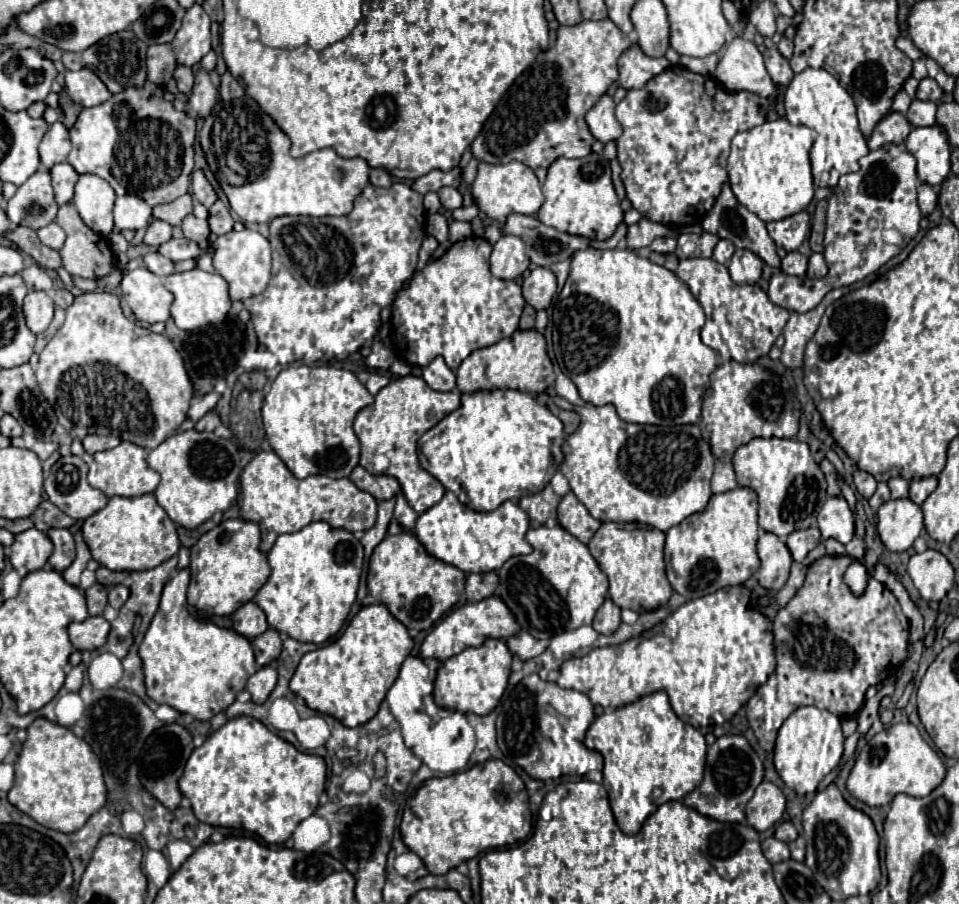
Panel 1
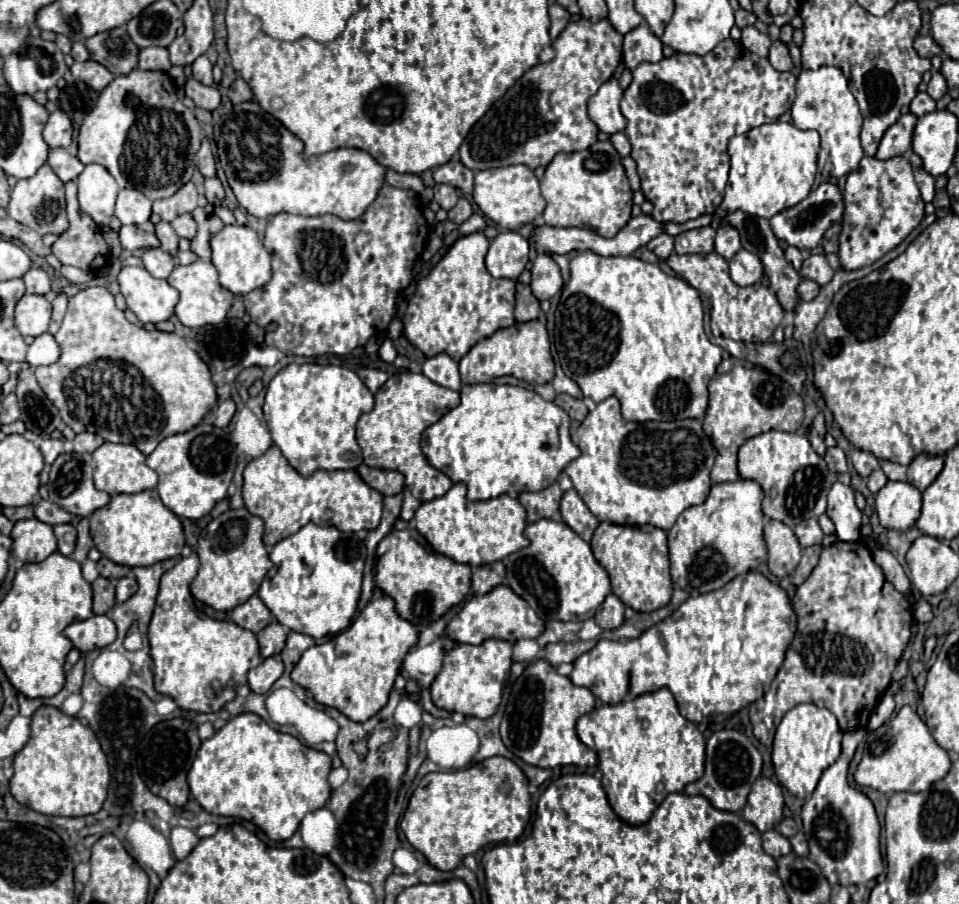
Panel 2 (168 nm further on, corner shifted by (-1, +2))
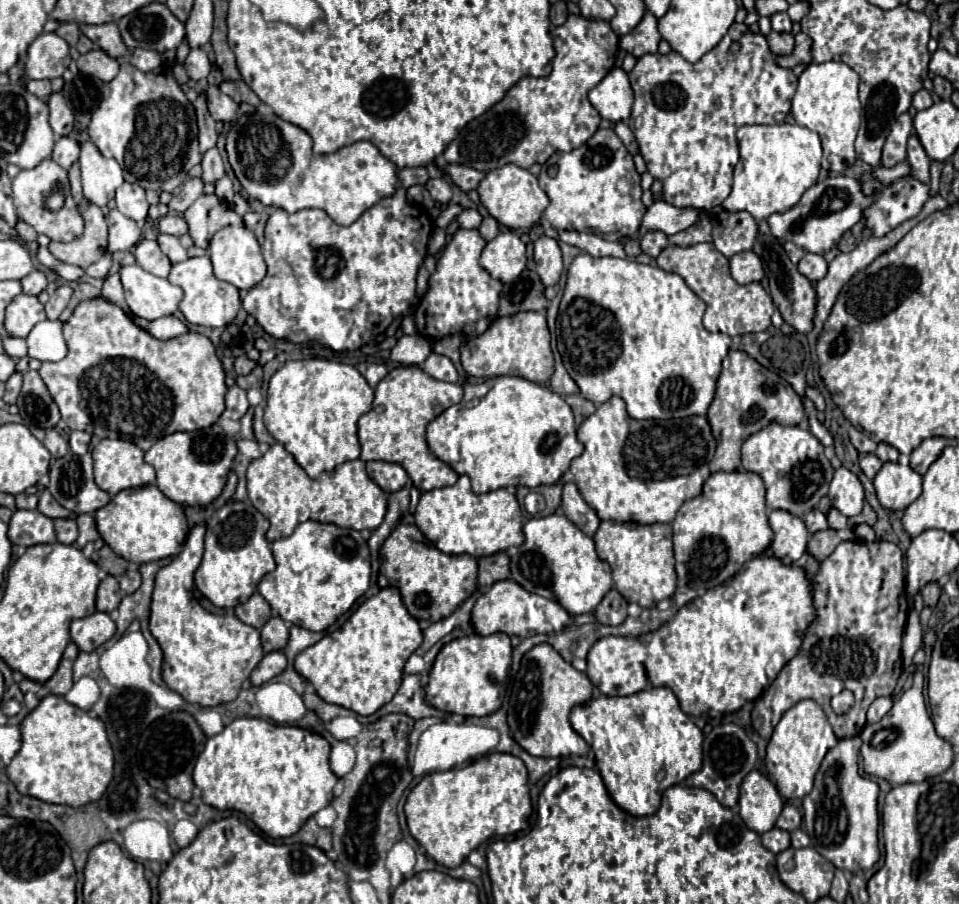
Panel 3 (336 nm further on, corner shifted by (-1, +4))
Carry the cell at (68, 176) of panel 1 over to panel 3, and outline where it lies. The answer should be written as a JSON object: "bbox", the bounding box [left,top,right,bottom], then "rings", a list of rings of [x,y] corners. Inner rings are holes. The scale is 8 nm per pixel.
{"bbox":[53,137,79,169],"rings":[[[61,137],[53,149],[53,161],[59,163],[63,169],[69,169],[79,159],[79,143],[71,137]]]}

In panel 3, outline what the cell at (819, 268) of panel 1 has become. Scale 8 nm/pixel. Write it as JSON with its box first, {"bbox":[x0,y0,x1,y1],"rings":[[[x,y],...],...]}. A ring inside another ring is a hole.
{"bbox":[799,253,827,283],"rings":[[[805,253],[805,257],[799,261],[799,271],[801,271],[811,283],[817,283],[819,279],[823,279],[823,277],[827,275],[827,261],[823,259],[823,255]]]}

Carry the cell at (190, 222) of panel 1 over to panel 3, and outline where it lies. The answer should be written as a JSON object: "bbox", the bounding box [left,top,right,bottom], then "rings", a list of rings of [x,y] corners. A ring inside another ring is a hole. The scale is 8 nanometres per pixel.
{"bbox":[159,215,187,237],"rings":[[[165,215],[159,219],[159,233],[181,237],[183,233],[187,233],[187,223],[181,215]]]}

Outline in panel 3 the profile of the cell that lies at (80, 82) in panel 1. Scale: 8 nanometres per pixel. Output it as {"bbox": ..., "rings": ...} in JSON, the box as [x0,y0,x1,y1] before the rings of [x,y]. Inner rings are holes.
{"bbox":[77,47,119,81],"rings":[[[95,47],[77,59],[77,67],[85,75],[93,75],[101,81],[111,81],[119,73],[119,59],[109,57],[103,49]]]}

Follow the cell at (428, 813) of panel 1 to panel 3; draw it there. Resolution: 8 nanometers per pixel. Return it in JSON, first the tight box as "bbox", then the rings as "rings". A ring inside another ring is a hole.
{"bbox":[405,753,533,867],"rings":[[[487,753],[461,769],[429,773],[419,785],[411,789],[405,803],[405,817],[411,835],[443,867],[459,867],[473,849],[495,835],[513,835],[517,831],[529,829],[531,811],[533,807],[527,785],[527,767],[519,757],[509,753]]]}

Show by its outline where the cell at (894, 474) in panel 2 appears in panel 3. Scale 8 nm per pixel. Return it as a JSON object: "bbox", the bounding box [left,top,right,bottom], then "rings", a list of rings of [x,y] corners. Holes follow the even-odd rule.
{"bbox":[875,443,899,461],"rings":[[[879,443],[877,449],[875,449],[875,455],[881,461],[897,461],[899,459],[899,451],[895,451],[895,447],[891,447],[887,443]]]}

